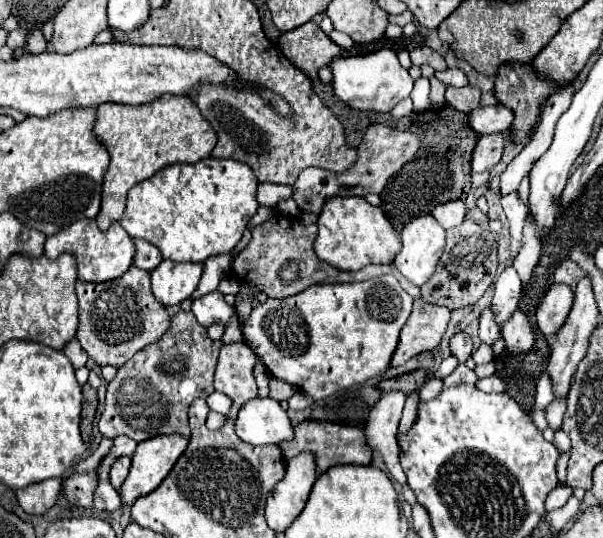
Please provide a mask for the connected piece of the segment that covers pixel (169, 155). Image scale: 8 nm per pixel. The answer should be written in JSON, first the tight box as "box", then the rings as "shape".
{"box":[93,95,217,231],"shape":[[[165,95],[165,99],[155,99],[141,107],[103,103],[97,107],[93,133],[111,155],[109,169],[103,177],[101,211],[95,217],[101,231],[123,217],[127,191],[135,183],[149,179],[171,163],[197,163],[209,157],[217,143],[217,133],[201,117],[197,105],[185,95]]]}

